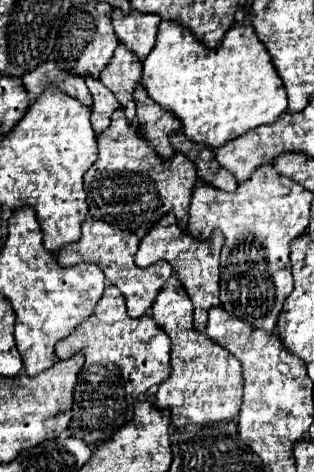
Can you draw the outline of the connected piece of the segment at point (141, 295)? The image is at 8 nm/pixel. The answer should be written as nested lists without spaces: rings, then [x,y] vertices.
[[[87,217],[81,225],[81,231],[83,231],[83,235],[77,243],[69,243],[69,245],[59,249],[59,253],[57,253],[59,265],[71,267],[71,265],[77,265],[79,261],[97,263],[103,269],[107,281],[123,291],[123,295],[127,299],[127,311],[129,311],[131,317],[139,317],[139,315],[149,313],[159,289],[173,275],[171,273],[171,263],[169,261],[157,261],[157,263],[149,265],[147,269],[139,269],[133,261],[133,255],[137,253],[139,237],[133,235],[131,231],[127,231],[127,229],[121,229],[117,225],[109,225],[101,219]]]

